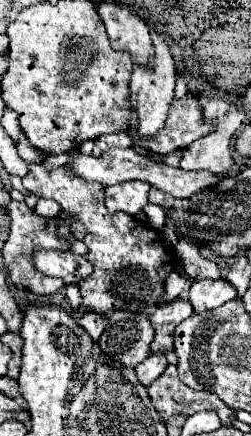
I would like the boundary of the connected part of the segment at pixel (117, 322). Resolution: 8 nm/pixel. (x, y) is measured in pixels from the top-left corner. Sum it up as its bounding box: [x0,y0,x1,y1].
[98,310,154,366]

